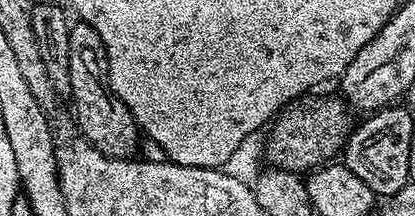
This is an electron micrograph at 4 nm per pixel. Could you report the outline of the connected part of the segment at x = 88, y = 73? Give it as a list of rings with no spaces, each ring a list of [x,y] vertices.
[[[77,22],[69,30],[69,86],[75,123],[80,135],[89,141],[98,153],[109,158],[129,158],[137,148],[139,129],[137,119],[127,110],[109,88],[109,55],[103,46],[103,38],[90,24]]]

